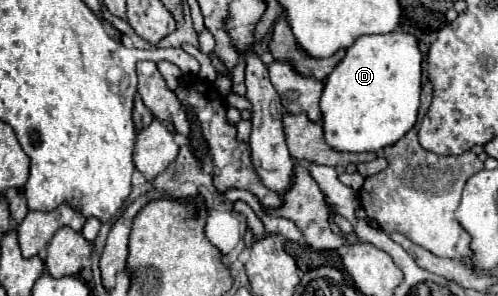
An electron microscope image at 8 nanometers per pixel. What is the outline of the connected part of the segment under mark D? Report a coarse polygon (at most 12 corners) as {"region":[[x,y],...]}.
{"region":[[360,36],[324,82],[326,142],[380,152],[414,124],[422,52]]}

